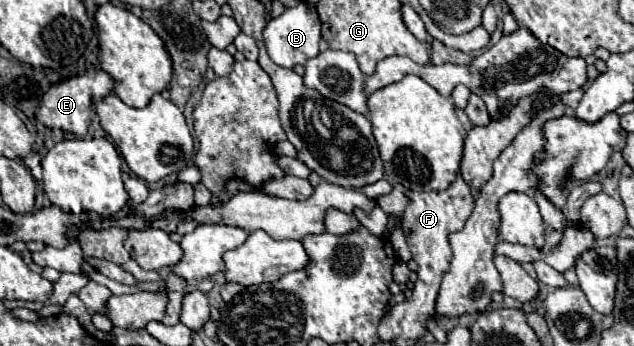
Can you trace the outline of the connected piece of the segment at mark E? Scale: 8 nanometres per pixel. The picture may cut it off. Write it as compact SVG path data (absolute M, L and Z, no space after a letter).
M99 68L87 69L82 74L67 78L59 84L53 84L41 102L41 108L37 112L37 120L43 122L47 128L59 128L63 132L71 132L75 136L85 136L87 128L91 124L91 118L95 116L95 104L97 100L105 98L113 92L113 78Z

